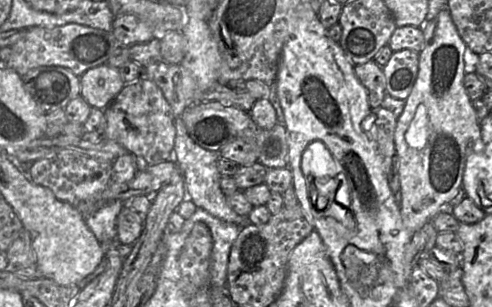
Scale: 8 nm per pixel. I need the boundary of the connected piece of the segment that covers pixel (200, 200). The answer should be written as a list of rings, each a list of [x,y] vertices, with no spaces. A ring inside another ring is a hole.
[[[175,118],[176,136],[171,157],[175,157],[180,172],[184,176],[186,196],[197,208],[204,209],[214,217],[234,223],[241,228],[251,224],[248,216],[237,214],[227,203],[226,196],[220,188],[221,174],[217,169],[218,152],[202,148],[188,134],[182,118]]]

